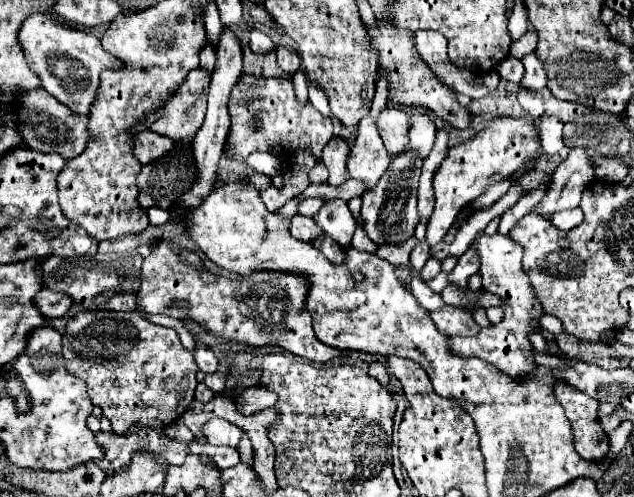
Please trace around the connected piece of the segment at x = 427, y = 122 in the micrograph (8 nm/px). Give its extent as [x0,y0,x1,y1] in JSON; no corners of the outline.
[361,112,435,244]

